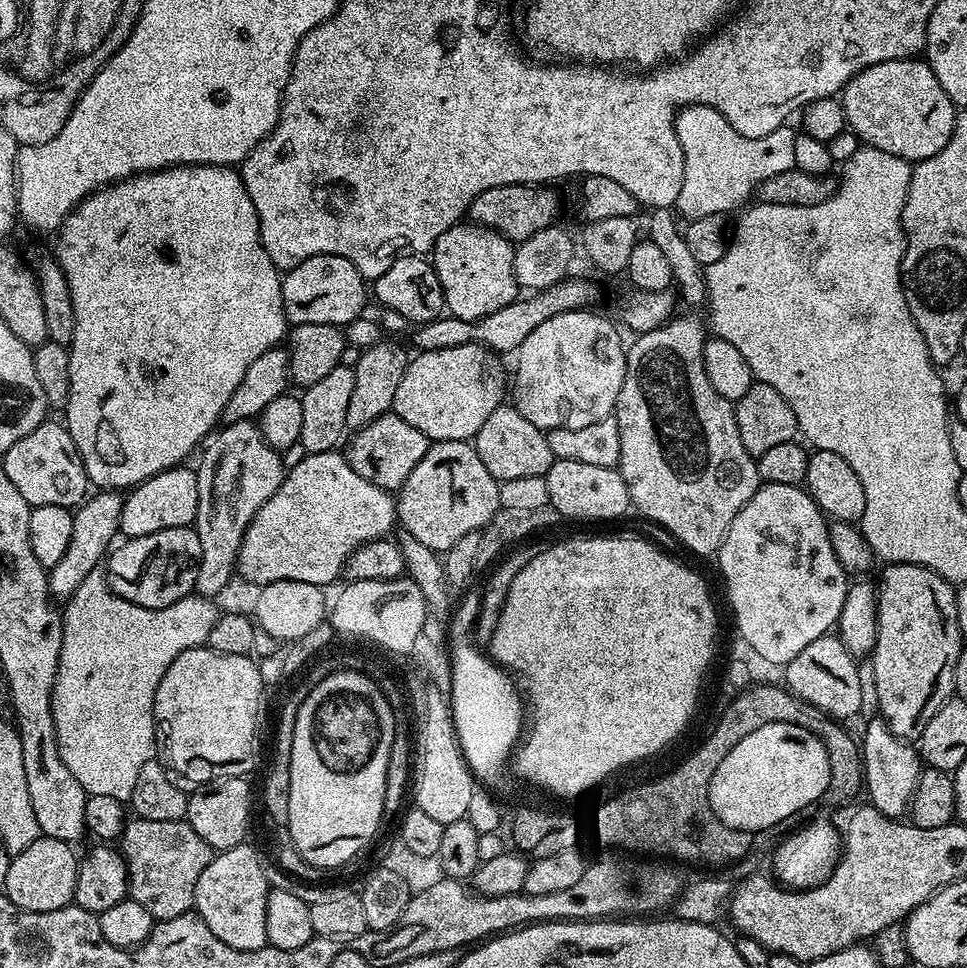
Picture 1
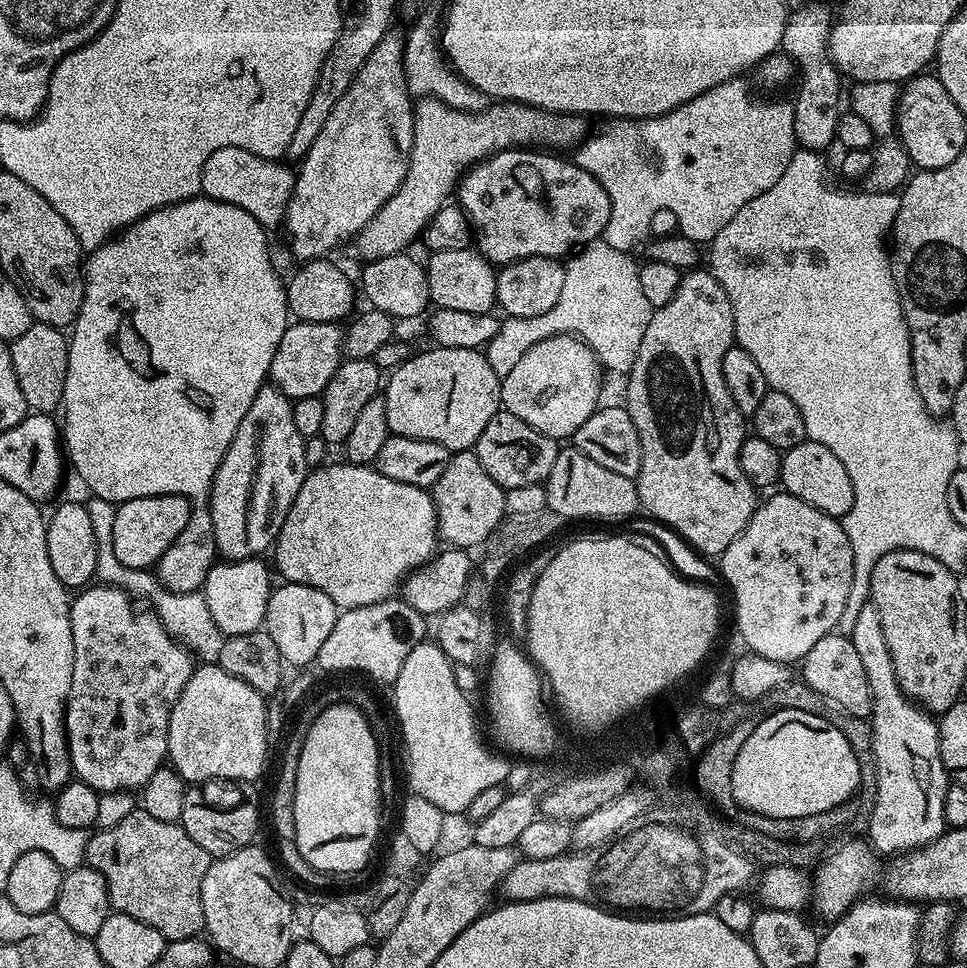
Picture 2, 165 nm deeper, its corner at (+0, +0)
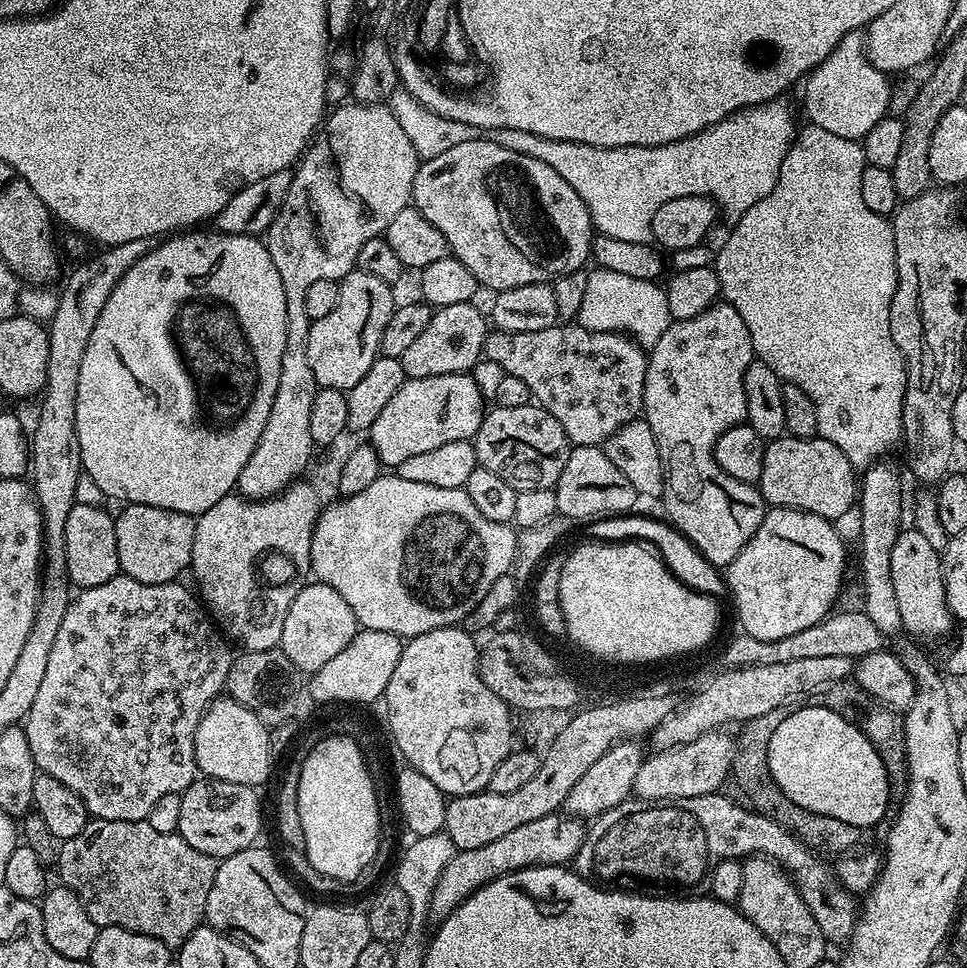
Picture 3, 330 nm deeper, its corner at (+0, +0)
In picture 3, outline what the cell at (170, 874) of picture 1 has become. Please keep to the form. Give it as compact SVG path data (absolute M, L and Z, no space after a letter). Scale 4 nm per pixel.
M92 818L89 819L88 825L81 832L74 834L74 838L63 841L58 848L59 883L63 887L74 890L74 894L78 894L82 906L86 906L86 914L90 914L90 918L96 924L97 929L122 926L126 930L134 930L138 934L158 938L167 948L173 950L181 948L186 942L186 938L190 938L190 934L194 934L194 930L205 923L204 911L210 894L210 886L214 886L217 863L217 857L202 854L202 850L194 850L194 846L190 846L190 842L186 842L176 832L162 834L160 831L154 830L154 826L150 826L147 820L98 820Z

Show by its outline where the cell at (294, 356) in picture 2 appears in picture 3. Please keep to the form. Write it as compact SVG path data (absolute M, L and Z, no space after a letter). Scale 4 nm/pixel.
M359 270L343 273L339 285L338 306L334 306L330 314L312 321L306 338L306 358L319 387L333 388L346 394L381 355L380 343L398 307L398 299L392 293L393 285Z

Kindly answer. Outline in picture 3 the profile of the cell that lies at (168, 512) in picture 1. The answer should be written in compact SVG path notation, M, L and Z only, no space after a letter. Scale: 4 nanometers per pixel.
M125 503L115 517L118 562L125 576L147 584L170 584L192 562L196 516L190 512L166 510L162 506Z

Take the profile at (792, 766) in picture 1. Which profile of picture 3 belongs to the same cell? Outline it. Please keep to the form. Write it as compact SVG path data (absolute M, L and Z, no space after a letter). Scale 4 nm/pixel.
M826 708L798 710L779 723L770 739L768 768L772 784L780 787L781 794L792 806L850 822L850 826L858 826L861 830L874 827L887 814L888 799L894 792L894 786L888 781L886 766L870 738L858 726Z

